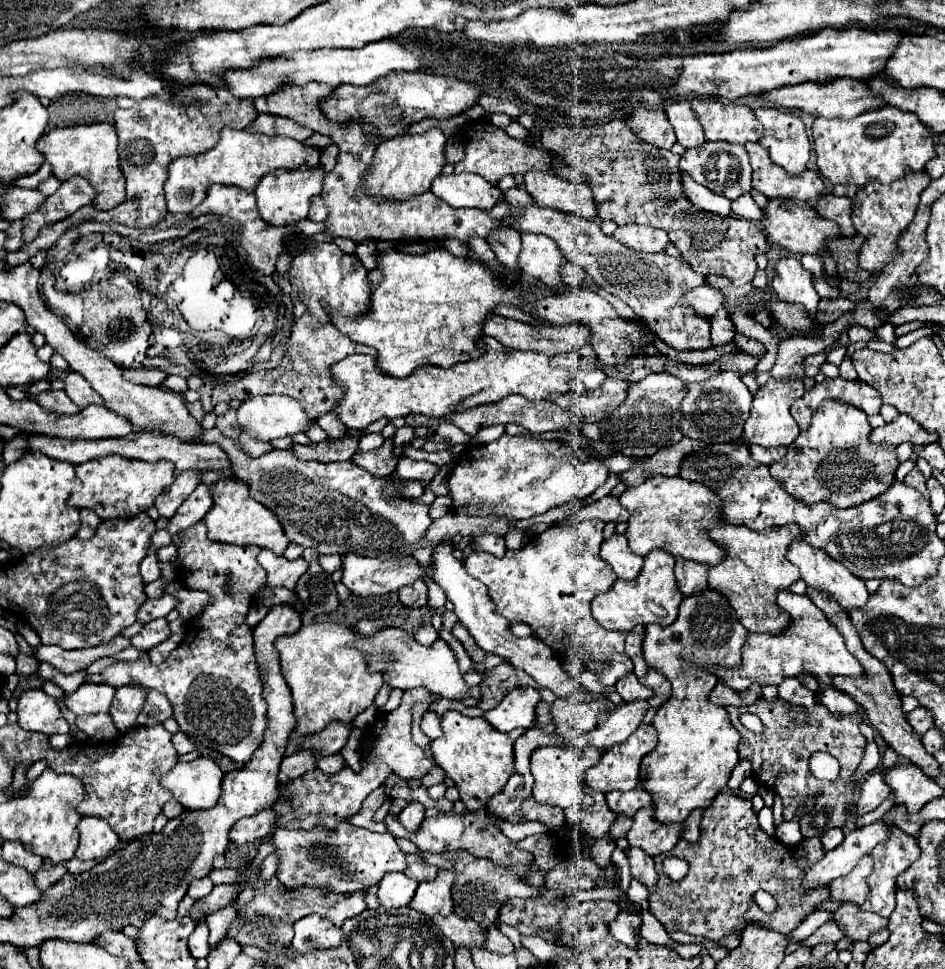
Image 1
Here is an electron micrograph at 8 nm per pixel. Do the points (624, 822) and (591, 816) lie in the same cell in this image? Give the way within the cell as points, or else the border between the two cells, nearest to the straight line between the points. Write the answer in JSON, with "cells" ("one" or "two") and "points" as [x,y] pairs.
{"cells":"two","points":[[613,841],[613,839],[609,836],[609,828],[610,825],[614,822],[616,814]]}

